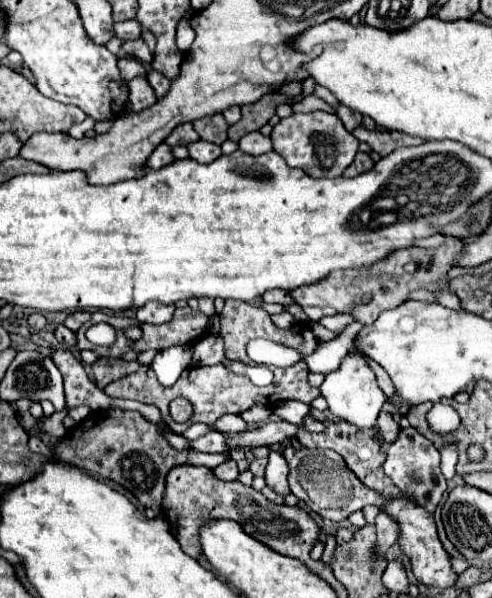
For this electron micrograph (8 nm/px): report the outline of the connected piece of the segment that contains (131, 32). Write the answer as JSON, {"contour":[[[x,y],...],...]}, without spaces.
{"contour":[[[126,20],[126,22],[120,22],[120,24],[114,24],[114,34],[120,38],[120,40],[134,40],[134,38],[140,38],[140,24],[136,20]]]}

